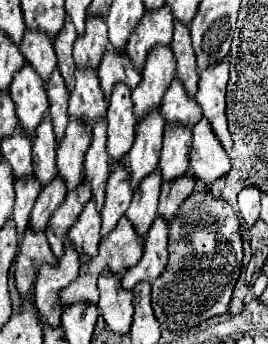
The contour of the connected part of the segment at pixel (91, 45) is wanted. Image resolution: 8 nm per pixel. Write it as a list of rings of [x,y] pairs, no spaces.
[[[87,17],[85,35],[79,35],[73,45],[73,57],[77,67],[97,67],[107,51],[107,25],[103,17]]]

